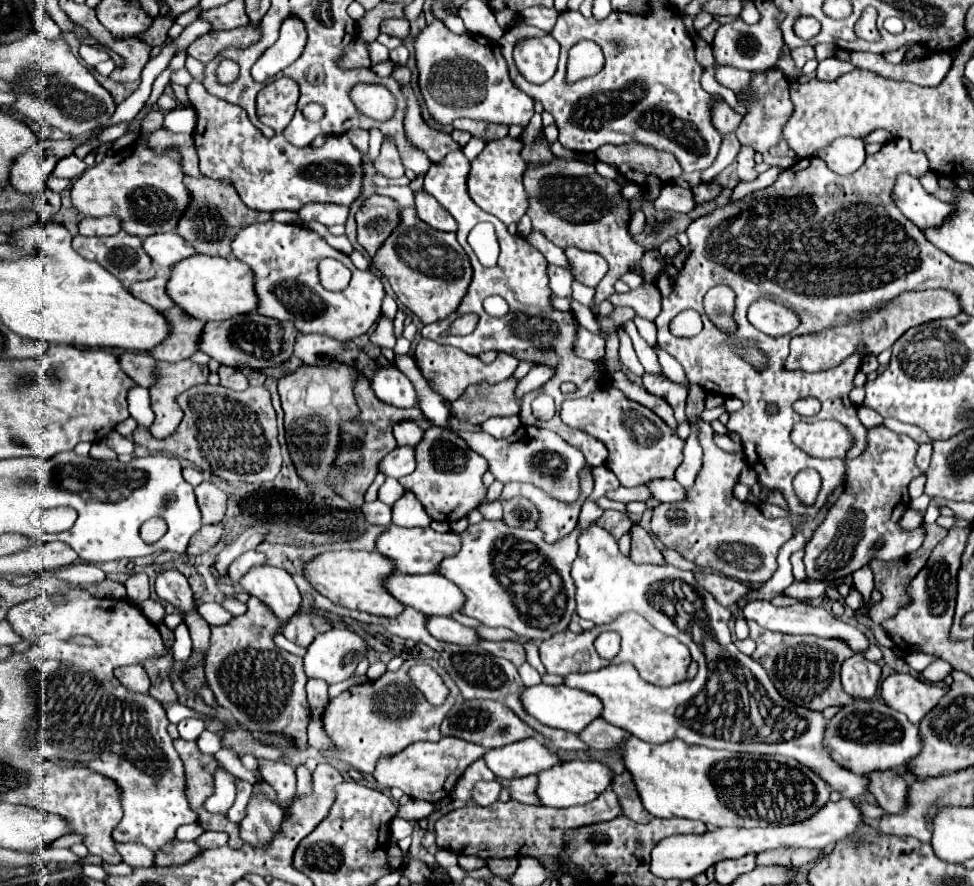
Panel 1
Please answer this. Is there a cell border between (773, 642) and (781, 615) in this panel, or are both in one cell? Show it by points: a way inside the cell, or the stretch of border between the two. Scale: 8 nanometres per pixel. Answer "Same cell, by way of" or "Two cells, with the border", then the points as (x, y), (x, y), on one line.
Two cells, with the border (747, 621), (754, 621), (766, 630), (782, 634), (840, 638), (840, 640), (845, 640), (846, 644), (849, 644), (854, 652)

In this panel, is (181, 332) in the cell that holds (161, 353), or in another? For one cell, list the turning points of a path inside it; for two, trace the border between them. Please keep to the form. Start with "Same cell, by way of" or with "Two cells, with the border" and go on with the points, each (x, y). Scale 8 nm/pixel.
Same cell, by way of (169, 343)

